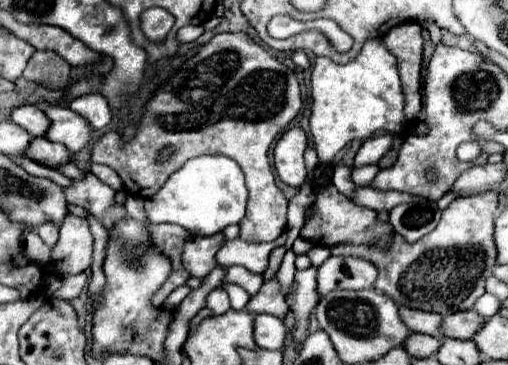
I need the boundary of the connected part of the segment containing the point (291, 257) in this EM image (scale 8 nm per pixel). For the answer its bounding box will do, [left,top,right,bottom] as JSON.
[277,250,297,294]

